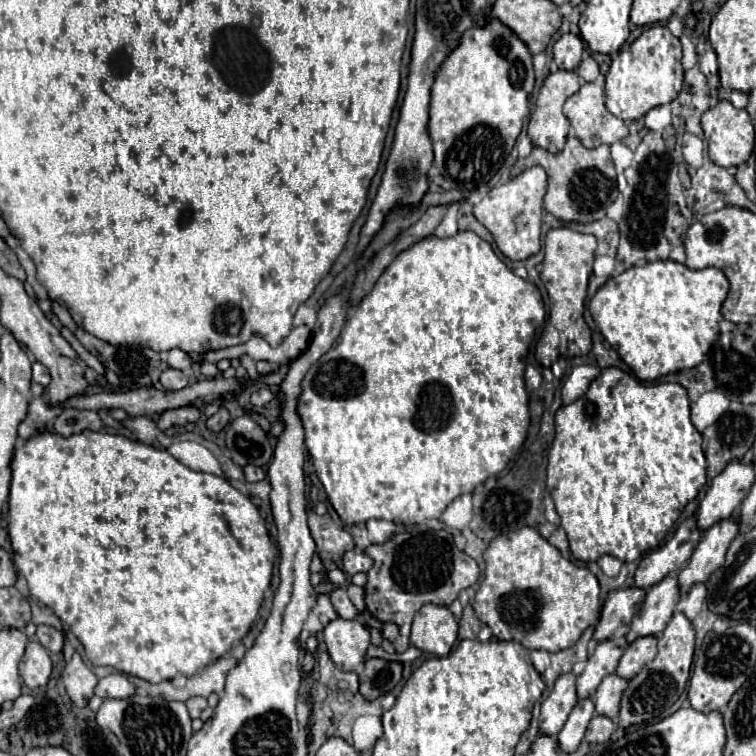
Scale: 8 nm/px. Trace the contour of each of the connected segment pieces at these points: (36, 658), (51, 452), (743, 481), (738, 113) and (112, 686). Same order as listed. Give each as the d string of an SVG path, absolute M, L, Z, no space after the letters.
M29 641L19 665L19 673L23 683L31 689L47 685L51 675L51 659L47 649L41 647L37 641Z
M81 431L81 433L75 433L71 437L61 437L59 433L35 433L33 437L27 439L27 443L19 449L15 449L13 453L13 459L11 459L11 485L9 485L9 539L11 539L11 545L13 545L13 565L15 569L27 579L27 585L29 585L29 593L31 597L35 597L37 601L41 601L43 605L47 605L61 621L63 625L83 643L85 647L85 653L87 657L91 659L93 665L109 665L109 667L115 667L127 675L135 675L139 679L145 679L149 683L161 683L161 681L167 681L171 677L175 677L177 673L183 673L187 677L195 675L197 669L213 663L215 659L223 657L229 649L231 649L231 643L245 637L251 623L255 621L257 613L259 613L259 607L261 607L261 601L263 601L263 593L265 589L269 587L271 583L271 573L273 573L273 559L275 559L275 547L271 545L269 541L269 535L267 535L267 529L265 529L265 523L257 511L257 507L251 503L249 497L241 495L227 479L223 477L217 477L217 475L209 475L209 473L199 473L199 471L193 471L185 465L181 465L173 455L169 455L167 451L163 449L155 449L151 445L145 445L141 441L133 441L133 439L127 439L123 435L109 435L109 433L99 433L99 431Z
M733 459L727 467L713 479L707 495L697 509L697 525L709 529L713 523L733 515L741 501L747 497L755 481L755 463L743 463Z
M719 101L715 107L707 109L701 117L701 127L705 131L705 139L709 145L709 157L713 163L721 167L741 165L745 163L755 147L755 129L745 109L735 109L729 101Z
M113 673L113 675L99 679L97 689L95 689L95 695L103 697L103 699L107 699L107 697L125 699L125 697L131 697L133 693L135 693L135 685L123 673Z

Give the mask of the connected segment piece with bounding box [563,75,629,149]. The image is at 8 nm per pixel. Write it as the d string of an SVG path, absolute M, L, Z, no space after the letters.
M599 75L597 81L585 83L575 95L571 95L571 97L565 101L565 107L563 107L563 113L567 115L567 119L569 119L570 123L569 136L579 137L579 141L581 141L585 147L589 147L589 149L591 149L591 147L597 147L597 145L601 145L601 143L611 145L611 143L621 141L621 139L625 139L625 137L629 135L627 125L625 125L619 117L611 115L611 113L607 111L607 107L605 107L603 89L599 87L599 85L603 85L603 81L605 81L605 77Z

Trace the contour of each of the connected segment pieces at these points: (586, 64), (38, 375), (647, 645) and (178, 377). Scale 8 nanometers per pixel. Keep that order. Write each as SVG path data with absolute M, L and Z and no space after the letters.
M587 57L581 61L581 65L577 67L577 73L585 79L585 81L595 81L595 77L599 75L599 65L595 63L593 57Z
M33 363L33 381L41 383L43 387L47 387L47 385L49 385L49 381L51 381L51 377L49 377L47 369L45 369L41 363Z
M655 635L637 637L635 641L631 641L625 647L619 667L617 667L617 675L625 677L625 679L635 677L641 671L641 667L645 667L649 661L653 661L655 655L657 655L657 637Z
M167 369L167 371L161 373L161 385L163 385L163 389L167 389L167 391L179 391L179 389L183 389L187 383L189 383L187 375L181 373L181 371L177 371L177 369Z

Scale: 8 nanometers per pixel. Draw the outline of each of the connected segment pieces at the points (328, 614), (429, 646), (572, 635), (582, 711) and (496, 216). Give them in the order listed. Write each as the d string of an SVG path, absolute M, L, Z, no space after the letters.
M319 595L317 597L317 603L315 603L312 611L319 617L321 625L327 625L327 623L331 623L331 621L337 619L337 613L327 595Z
M423 605L411 627L411 643L439 657L445 657L457 641L457 621L447 607Z
M533 527L497 535L485 551L485 565L485 577L475 595L473 609L479 621L489 625L499 641L517 641L525 649L561 651L575 645L581 633L599 621L601 599L597 577L587 567L577 567L573 561L565 559L559 549L547 543Z
M585 697L585 699L579 699L579 703L573 707L565 727L559 731L557 735L557 741L559 741L559 747L561 751L565 753L573 753L573 749L579 747L585 731L587 731L587 725L591 721L595 713L595 703L591 697Z
M531 167L521 175L513 177L501 187L491 189L481 203L473 207L473 215L481 225L485 225L499 251L509 257L511 261L521 261L535 255L541 249L541 217L543 217L543 195L547 189L547 175L541 167Z

